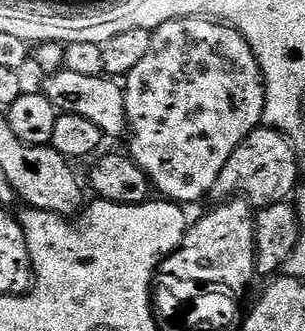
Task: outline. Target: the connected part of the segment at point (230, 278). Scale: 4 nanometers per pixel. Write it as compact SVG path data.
M230 197L216 204L214 211L209 211L198 223L194 222L186 231L180 247L172 251L166 259L161 261L160 274L164 277L178 276L185 279L215 279L225 281L233 294L239 295L252 279L255 279L255 264L257 262L257 244L255 239L255 211L248 199L244 197Z

